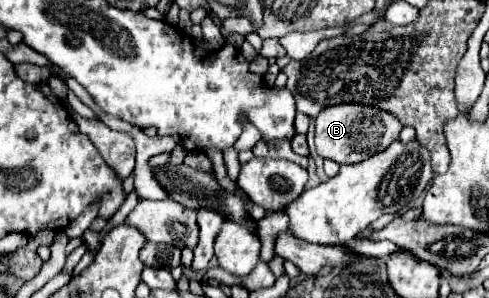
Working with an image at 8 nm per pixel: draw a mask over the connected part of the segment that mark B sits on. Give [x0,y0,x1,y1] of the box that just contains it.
[316,104,402,164]

